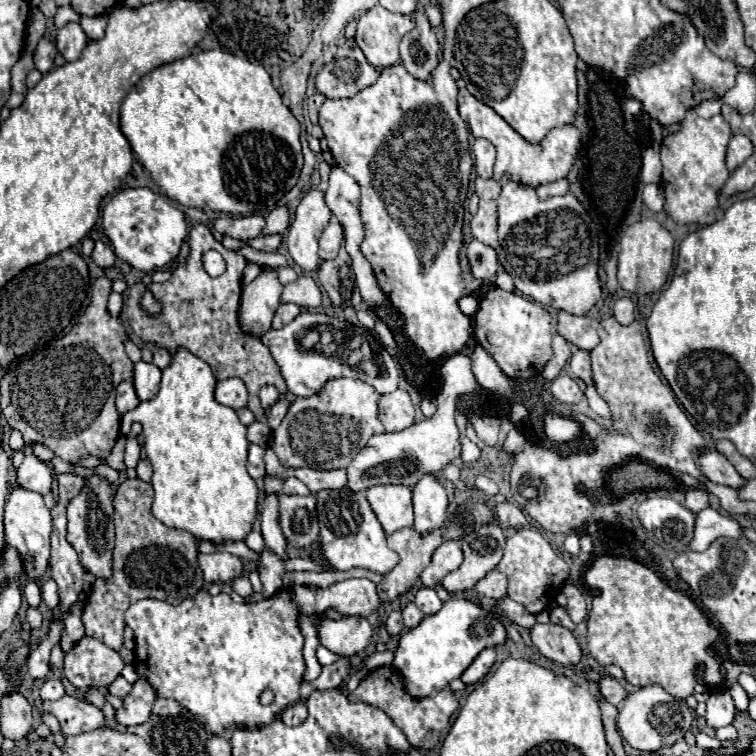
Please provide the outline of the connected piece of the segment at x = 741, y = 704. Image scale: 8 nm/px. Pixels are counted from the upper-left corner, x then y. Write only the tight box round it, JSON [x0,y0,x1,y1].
[728,683,748,711]

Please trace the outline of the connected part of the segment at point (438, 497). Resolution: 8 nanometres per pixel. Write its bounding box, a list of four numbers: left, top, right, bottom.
[414,475,448,535]

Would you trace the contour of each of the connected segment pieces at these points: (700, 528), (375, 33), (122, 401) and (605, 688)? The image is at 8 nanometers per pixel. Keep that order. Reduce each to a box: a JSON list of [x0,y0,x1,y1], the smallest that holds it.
[[690,507,742,551],[354,5,414,69],[116,381,140,413],[600,677,628,705]]

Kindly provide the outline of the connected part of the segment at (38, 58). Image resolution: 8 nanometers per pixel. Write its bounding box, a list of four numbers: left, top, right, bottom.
[34,37,56,75]

